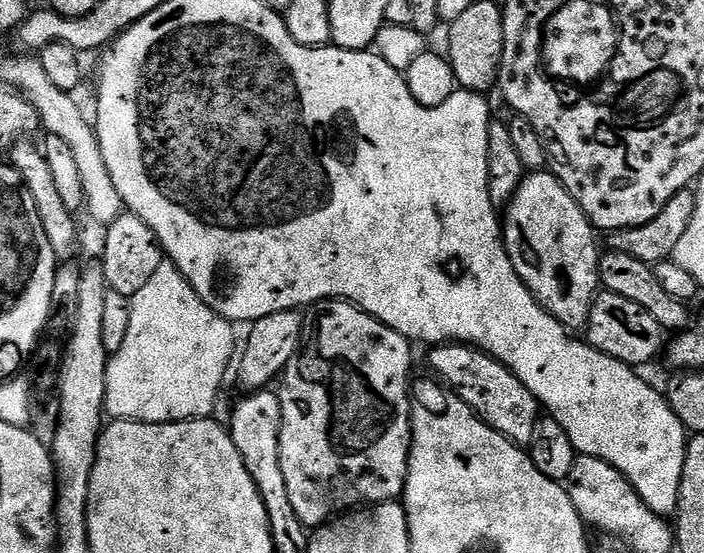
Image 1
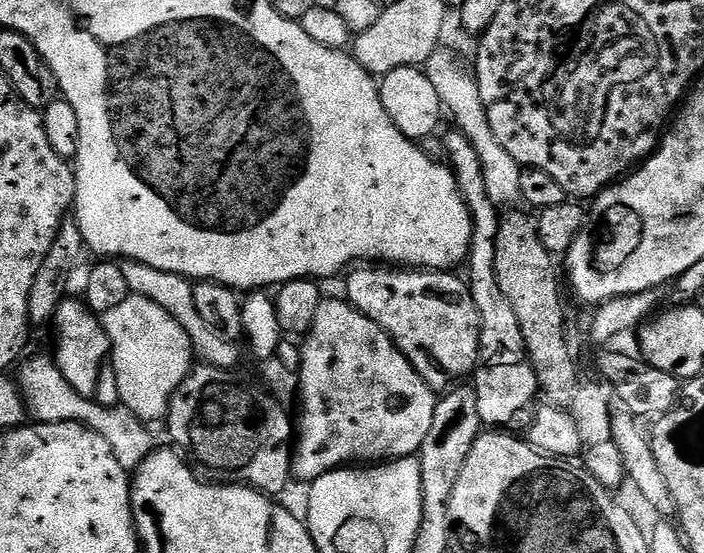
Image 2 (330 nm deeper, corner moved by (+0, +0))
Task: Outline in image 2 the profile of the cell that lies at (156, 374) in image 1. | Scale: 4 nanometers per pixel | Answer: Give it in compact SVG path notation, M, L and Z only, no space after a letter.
M135 294L103 313L102 323L110 345L110 365L117 372L120 404L139 420L163 421L173 394L194 368L192 343L186 330L158 302Z

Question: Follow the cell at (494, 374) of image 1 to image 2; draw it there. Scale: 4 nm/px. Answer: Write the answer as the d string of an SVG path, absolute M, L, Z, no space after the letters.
M356 266L347 273L347 276L347 303L351 304L353 308L357 308L366 318L370 318L370 322L377 324L377 326L396 343L398 350L402 350L402 354L414 366L414 370L417 374L419 374L433 390L447 390L453 387L457 382L471 377L473 373L475 373L476 364L480 361L480 315L478 314L478 306L474 306L474 298L470 294L467 283L465 283L461 277L459 280L456 274L448 270L417 270L407 266Z

